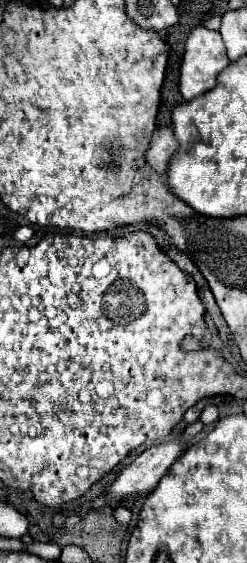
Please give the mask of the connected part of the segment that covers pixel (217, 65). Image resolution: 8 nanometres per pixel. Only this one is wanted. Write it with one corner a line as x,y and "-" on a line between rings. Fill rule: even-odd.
195,27
187,39
181,63
181,95
191,101
215,87
217,75
229,65
219,31

